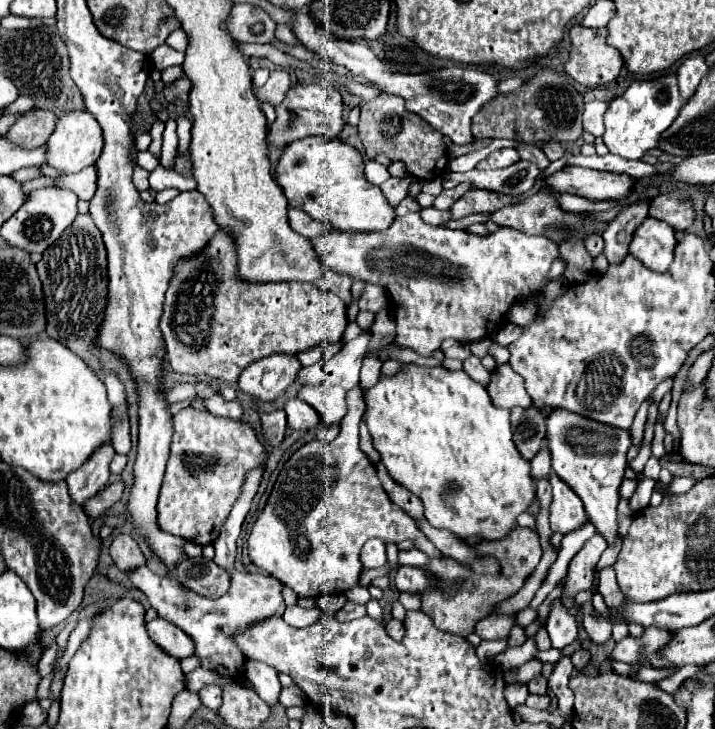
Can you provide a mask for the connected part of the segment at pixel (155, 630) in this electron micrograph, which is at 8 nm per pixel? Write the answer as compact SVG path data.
M157 617L149 621L147 633L165 653L177 659L193 655L193 639L189 639L189 635L185 635L185 631L181 631L179 627L173 627L173 623L169 623L167 619L163 621L161 617Z

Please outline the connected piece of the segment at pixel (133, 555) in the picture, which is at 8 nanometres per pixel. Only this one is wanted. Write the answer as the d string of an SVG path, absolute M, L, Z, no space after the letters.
M117 533L111 547L109 547L109 553L111 553L111 559L115 561L115 565L127 573L129 569L135 569L139 565L145 563L145 557L139 549L139 545L135 543L135 539L131 535L125 535L125 533Z

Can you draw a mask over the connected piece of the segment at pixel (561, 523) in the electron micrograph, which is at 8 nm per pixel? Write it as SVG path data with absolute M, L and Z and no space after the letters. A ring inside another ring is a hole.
M555 473L549 475L549 483L553 487L553 503L551 503L551 529L569 533L573 529L579 529L585 521L585 507L577 493L563 481L557 479Z

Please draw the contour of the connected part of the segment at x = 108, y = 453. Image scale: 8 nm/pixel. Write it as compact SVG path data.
M109 439L77 471L67 475L65 481L69 485L69 495L73 497L75 503L81 505L83 501L87 501L105 487L109 479L109 463L113 455L115 455L113 439Z

